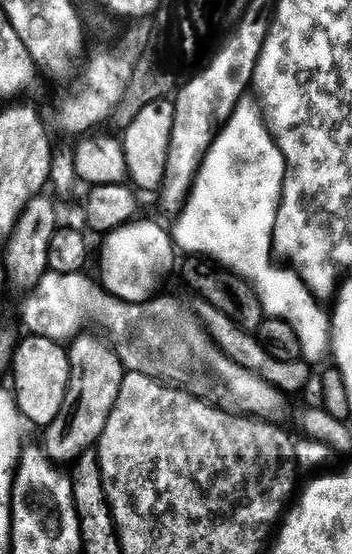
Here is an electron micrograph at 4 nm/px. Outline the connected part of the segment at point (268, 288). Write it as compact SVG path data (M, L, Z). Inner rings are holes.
M270 260L266 269L271 269L270 273L255 274L250 281L254 292L262 298L263 312L268 315L279 315L290 323L297 333L297 341L301 347L301 358L310 365L320 362L331 350L331 318L325 309L314 296L314 294L299 279L298 274L293 270L278 268Z

